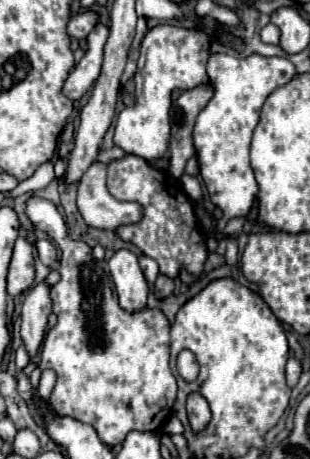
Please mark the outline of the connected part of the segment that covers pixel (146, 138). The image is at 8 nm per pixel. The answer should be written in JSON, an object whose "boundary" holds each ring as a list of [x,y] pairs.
{"boundary":[[[161,23],[147,31],[141,41],[141,55],[135,73],[135,97],[137,105],[127,107],[119,113],[115,125],[115,145],[123,151],[143,157],[147,161],[161,159],[171,141],[171,93],[173,89],[193,89],[209,81],[207,77],[207,59],[209,59],[209,37],[201,29],[185,29],[177,23]]]}

